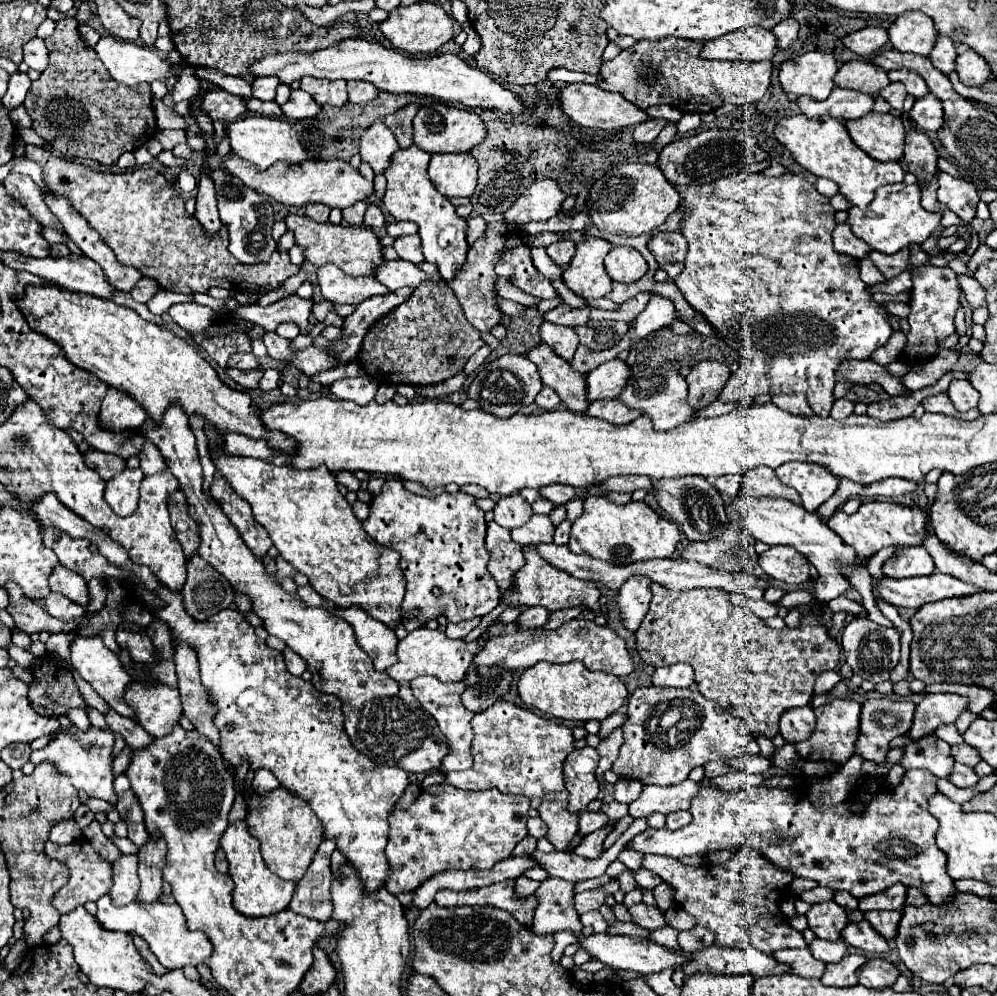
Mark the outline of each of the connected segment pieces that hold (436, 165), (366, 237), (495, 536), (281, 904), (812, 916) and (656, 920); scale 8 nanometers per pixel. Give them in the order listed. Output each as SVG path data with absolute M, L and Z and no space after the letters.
M469 152L435 154L429 162L429 178L447 198L471 196L477 184L477 162Z
M289 214L285 218L287 230L295 234L295 244L305 248L305 260L313 266L325 266L335 264L339 266L347 276L373 276L373 268L383 262L381 256L381 244L377 236L369 228L355 228L355 226L343 226L343 224L317 224L315 220L307 216L295 216Z
M491 520L487 524L485 548L489 552L489 566L487 566L487 570L497 580L499 590L501 592L511 590L513 574L525 564L523 546L511 540L511 534L509 534L507 528L501 528L497 522Z
M237 820L233 824L227 826L227 830L223 832L219 846L223 848L227 862L229 862L229 876L235 882L235 890L233 890L233 906L237 912L245 914L245 916L271 916L277 914L281 910L285 910L291 902L295 884L289 880L281 880L279 876L275 876L259 850L259 840L251 834L249 826L245 820Z
M833 900L813 904L805 916L807 916L809 928L817 934L817 938L823 938L823 940L841 938L841 930L849 922L845 910Z
M635 904L629 908L629 914L633 916L633 922L643 926L645 930L657 930L661 926L665 926L665 918L661 914L661 910L647 906L647 904Z

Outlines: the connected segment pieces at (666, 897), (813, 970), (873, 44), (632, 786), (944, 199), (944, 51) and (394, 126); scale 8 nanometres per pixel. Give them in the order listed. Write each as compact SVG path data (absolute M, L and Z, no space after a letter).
M659 884L655 890L653 890L653 896L655 896L655 900L657 900L657 906L665 912L671 904L673 904L673 900L675 900L675 896L673 896L673 888L669 886L669 884Z
M809 948L803 950L779 950L773 954L773 958L781 964L787 964L793 974L799 976L811 976L821 978L825 974L825 964L815 960Z
M869 26L869 28L863 28L863 30L857 30L857 32L847 34L847 36L843 38L843 44L845 44L851 52L869 58L869 56L873 56L873 54L879 54L881 48L887 44L887 40L889 40L889 38L887 38L887 30Z
M621 778L617 784L615 784L615 798L623 804L629 804L631 800L635 800L641 792L643 784L639 780L629 780L629 778Z
M943 170L937 172L937 200L945 206L949 206L963 222L971 222L975 218L975 208L979 202L979 192L975 184L955 178Z
M939 34L937 40L935 40L935 44L933 44L933 50L929 54L929 60L943 74L949 74L955 68L955 58L957 58L957 52L953 48L953 40L947 38L947 36L943 36L943 34Z
M409 104L409 106L397 110L395 114L389 114L383 120L393 130L395 138L397 138L397 142L403 150L413 144L413 136L411 136L413 126L411 126L411 122L413 122L413 116L417 114L417 110L419 110L419 104Z

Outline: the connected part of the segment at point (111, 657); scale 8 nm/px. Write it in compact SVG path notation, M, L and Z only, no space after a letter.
M77 634L75 640L71 642L71 662L73 666L79 670L79 674L93 686L93 690L115 710L119 712L121 716L129 716L129 718L135 718L133 716L133 710L123 702L123 692L125 692L125 686L133 680L131 674L127 674L119 662L119 658L109 650L105 648L103 640L97 638L95 634L93 636L83 636L83 634Z

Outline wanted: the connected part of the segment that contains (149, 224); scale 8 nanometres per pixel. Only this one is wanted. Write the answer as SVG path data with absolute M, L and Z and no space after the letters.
M35 144L25 146L25 156L41 166L45 188L55 198L69 198L71 206L101 234L121 264L141 270L143 276L153 278L165 290L191 294L221 286L231 292L265 294L299 272L299 268L289 262L287 252L275 252L269 262L255 266L235 262L227 250L227 230L215 238L207 238L203 230L199 230L199 222L187 216L183 198L177 196L165 176L153 168L133 168L121 174L95 172L75 160L57 158Z

